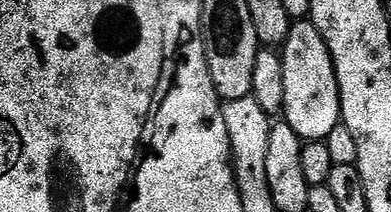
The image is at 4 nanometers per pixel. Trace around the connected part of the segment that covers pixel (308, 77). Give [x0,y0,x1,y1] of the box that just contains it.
[280,19,342,142]

